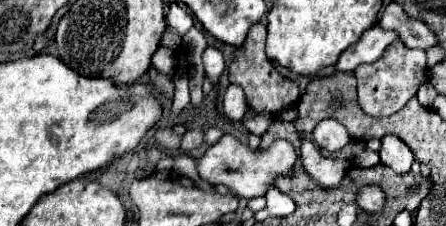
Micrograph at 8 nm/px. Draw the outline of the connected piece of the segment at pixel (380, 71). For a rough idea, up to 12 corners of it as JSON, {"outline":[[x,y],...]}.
{"outline":[[400,40],[354,70],[360,108],[402,110],[428,80],[426,52]]}

